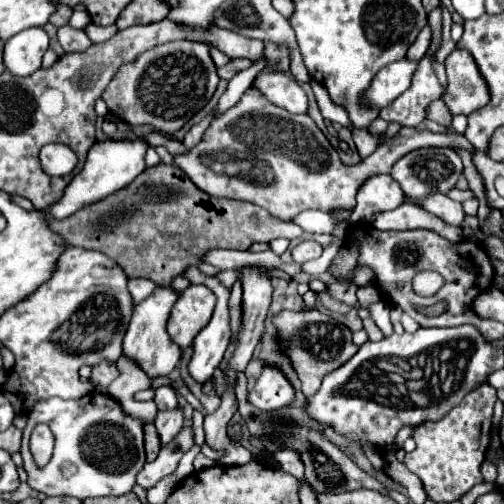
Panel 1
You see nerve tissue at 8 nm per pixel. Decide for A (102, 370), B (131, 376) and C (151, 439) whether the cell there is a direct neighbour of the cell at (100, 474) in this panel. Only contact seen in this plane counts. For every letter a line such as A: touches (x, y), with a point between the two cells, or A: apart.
A: touches (101, 392)
B: touches (115, 399)
C: touches (143, 442)

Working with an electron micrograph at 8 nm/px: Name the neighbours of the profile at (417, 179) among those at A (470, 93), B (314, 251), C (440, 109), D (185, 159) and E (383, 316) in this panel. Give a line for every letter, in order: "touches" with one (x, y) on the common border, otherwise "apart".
A: apart
B: apart
C: apart
D: touches (419, 148)
E: apart

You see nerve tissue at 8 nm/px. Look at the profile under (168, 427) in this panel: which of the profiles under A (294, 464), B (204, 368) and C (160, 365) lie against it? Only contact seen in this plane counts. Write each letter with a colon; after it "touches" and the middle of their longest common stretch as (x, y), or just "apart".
A: apart
B: apart
C: apart

